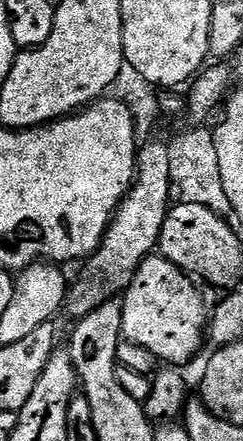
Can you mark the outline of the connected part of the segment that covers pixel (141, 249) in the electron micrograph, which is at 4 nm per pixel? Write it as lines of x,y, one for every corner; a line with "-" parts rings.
148,139
146,141
148,144
138,149
135,180
132,181
127,195
116,208
111,224
108,225
107,232
99,243
99,248
92,256
86,257
79,281
76,284
74,281
70,285
65,299
65,310
67,308
71,318
78,318
92,312
98,304
112,297
115,291
118,293
126,289
143,259
158,249
159,235
165,226
167,210
173,204
173,199
171,200
173,177
170,172
168,141
155,139

